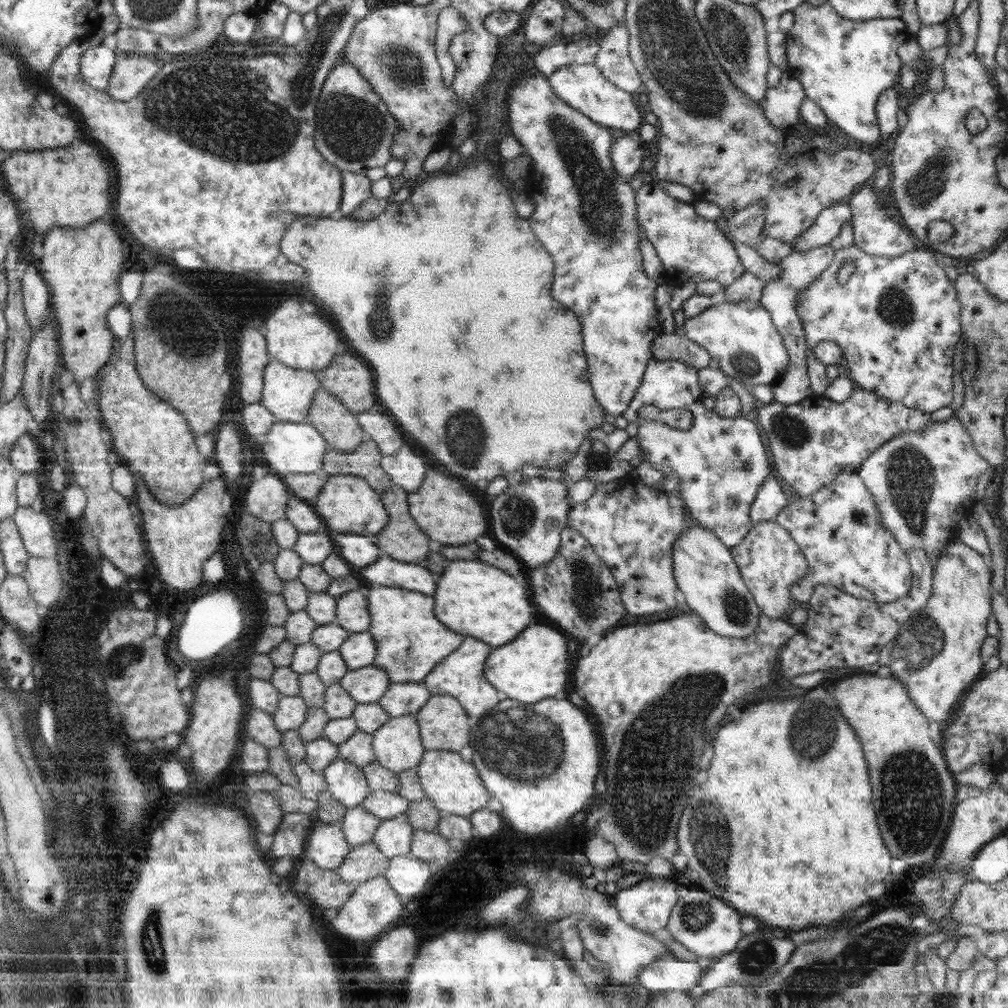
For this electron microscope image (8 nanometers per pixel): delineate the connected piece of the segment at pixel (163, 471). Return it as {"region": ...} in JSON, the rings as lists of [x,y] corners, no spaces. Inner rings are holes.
{"region":[[[132,333],[117,345],[114,358],[102,368],[97,385],[100,388],[99,409],[112,435],[112,450],[116,450],[128,462],[132,473],[142,477],[150,494],[158,502],[168,506],[186,503],[204,482],[202,472],[207,459],[199,453],[195,436],[183,414],[146,389],[136,372]]]}

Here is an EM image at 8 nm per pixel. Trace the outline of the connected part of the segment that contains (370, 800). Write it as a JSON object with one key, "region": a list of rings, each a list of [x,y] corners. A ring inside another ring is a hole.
{"region":[[[371,790],[370,794],[361,802],[361,807],[366,812],[377,816],[382,821],[394,818],[399,814],[405,813],[410,806],[410,801],[397,792],[388,792],[386,790]]]}

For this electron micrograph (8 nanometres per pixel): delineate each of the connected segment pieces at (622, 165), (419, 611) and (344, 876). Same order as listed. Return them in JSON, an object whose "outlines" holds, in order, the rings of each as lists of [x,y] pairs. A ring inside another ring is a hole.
{"outlines":[[[[620,136],[614,140],[610,149],[610,158],[616,173],[623,179],[630,180],[630,187],[637,190],[644,184],[639,174],[642,173],[644,149],[636,136]]],[[[373,586],[368,594],[368,611],[370,611],[369,633],[378,646],[378,654],[373,664],[383,668],[389,674],[392,683],[418,683],[428,676],[428,673],[442,660],[460,648],[464,635],[456,634],[453,630],[442,625],[434,615],[433,596],[416,593],[405,589],[396,589],[387,586]]],[[[367,842],[350,849],[335,871],[344,882],[357,884],[384,876],[388,865],[389,858],[373,842]]]]}

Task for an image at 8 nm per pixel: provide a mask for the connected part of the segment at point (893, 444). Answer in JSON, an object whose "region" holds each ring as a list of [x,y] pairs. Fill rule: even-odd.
{"region":[[[956,416],[940,422],[933,420],[919,432],[903,432],[877,448],[857,470],[873,496],[885,529],[902,548],[920,548],[928,555],[944,547],[958,532],[959,523],[972,516],[976,503],[978,477],[992,468],[975,449],[966,427]]]}

